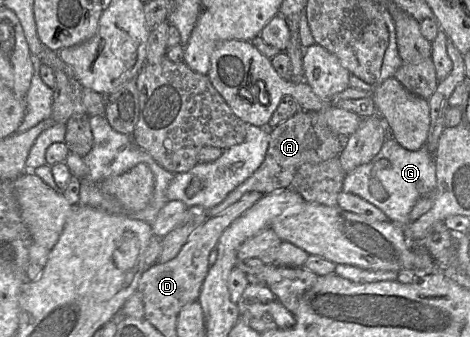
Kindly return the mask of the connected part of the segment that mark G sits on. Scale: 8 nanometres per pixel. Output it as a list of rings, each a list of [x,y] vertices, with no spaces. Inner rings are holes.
[[[388,136],[379,153],[367,164],[358,166],[346,174],[342,191],[357,195],[379,208],[395,224],[405,228],[409,214],[418,200],[436,187],[436,172],[434,156],[426,146],[417,151],[409,151],[402,147],[392,136]],[[371,179],[377,179],[383,185],[387,198],[379,201],[369,190]]]

